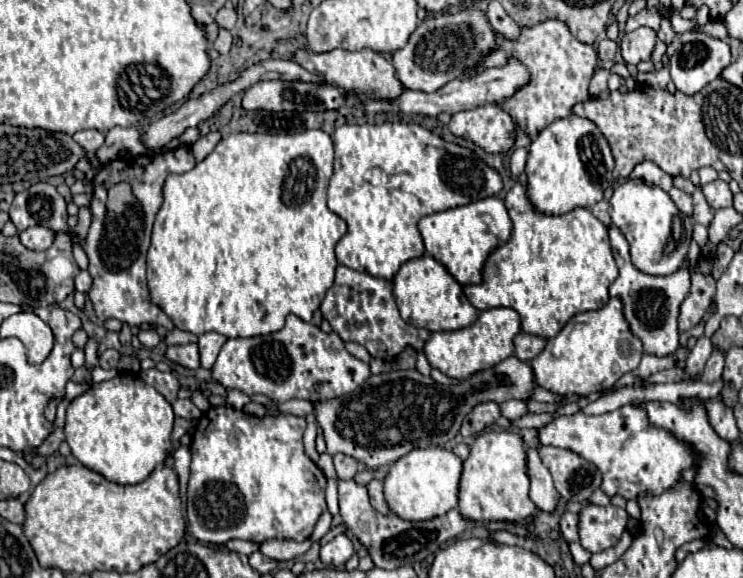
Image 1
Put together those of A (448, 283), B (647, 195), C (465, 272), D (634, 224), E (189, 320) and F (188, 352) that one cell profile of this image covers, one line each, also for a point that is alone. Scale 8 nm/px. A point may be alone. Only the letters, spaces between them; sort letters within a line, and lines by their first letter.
A
B D
C
E
F

